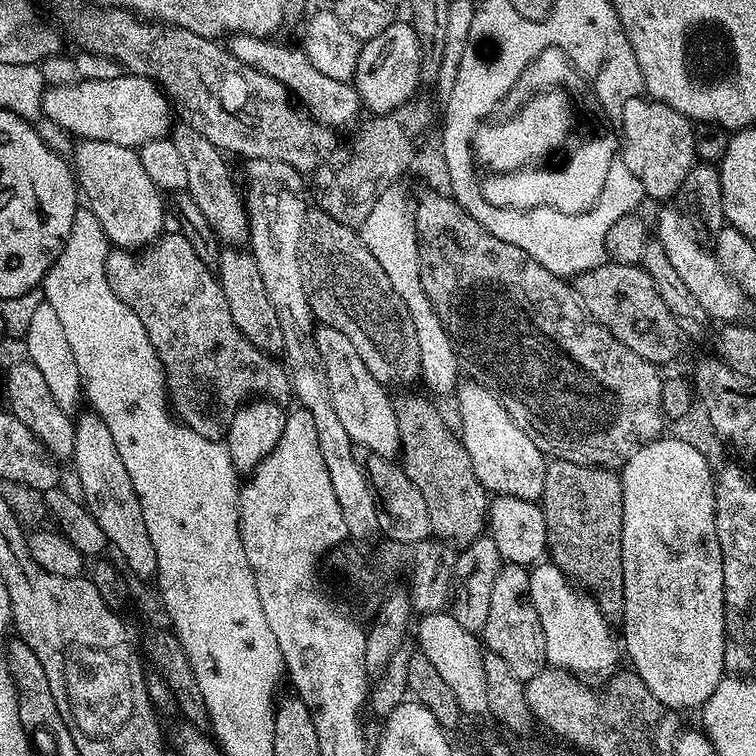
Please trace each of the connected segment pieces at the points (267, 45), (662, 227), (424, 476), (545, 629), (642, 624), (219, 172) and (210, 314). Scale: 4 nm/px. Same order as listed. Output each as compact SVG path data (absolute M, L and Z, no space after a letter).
M236 34L229 40L232 41L227 41L226 47L232 55L237 56L246 66L262 70L262 74L270 74L270 78L282 82L282 86L299 101L303 111L315 123L339 130L343 124L350 123L359 112L362 112L360 95L356 93L355 87L343 80L326 78L326 74L314 70L314 66L310 66L310 58L306 58L303 47L286 48L282 44L275 44L275 39L263 36Z
M664 206L661 208L664 208L661 210L660 213L656 216L656 228L654 224L654 240L655 243L659 246L659 248L666 254L666 258L670 258L670 266L674 266L674 270L678 272L678 278L682 278L682 282L686 282L686 290L690 290L690 294L694 294L694 298L698 300L698 306L702 306L702 310L704 311L705 317L711 318L713 316L716 320L724 320L723 322L736 322L741 319L740 316L744 312L744 304L746 305L746 293L741 290L740 287L732 279L724 273L724 268L722 265L716 261L715 255L711 251L708 252L704 248L700 248L700 244L698 241L695 240L694 237L692 237L692 232L690 229L688 229L689 221L686 219L685 213L681 211L679 207L673 206L673 208L668 208L672 206Z
M404 390L401 396L393 395L392 409L394 418L398 422L398 434L400 435L400 450L398 453L398 463L402 469L402 475L410 478L414 486L422 493L422 498L426 498L426 514L430 514L430 526L433 533L441 541L463 546L474 542L485 531L488 505L490 503L489 493L478 482L478 478L472 469L470 454L466 454L464 441L460 439L455 431L448 429L448 424L444 421L444 416L427 400L427 395L419 396L416 392Z
M551 562L537 563L528 573L528 602L538 614L538 622L542 626L542 638L544 639L544 659L549 665L559 666L577 678L588 678L584 676L608 678L617 671L616 663L622 660L622 652L618 647L617 637L616 640L612 637L612 630L608 626L609 619L600 613L595 600L573 584L564 575L562 569L557 568Z
M657 438L648 444L642 445L642 447L628 459L622 471L619 473L620 481L622 482L622 502L624 503L624 517L622 518L622 582L624 583L624 614L622 623L624 623L624 640L622 636L622 648L626 653L626 660L632 663L629 664L631 671L636 672L638 678L642 678L642 682L646 682L646 690L650 690L650 694L654 694L654 698L658 698L658 702L662 702L670 710L681 710L680 708L699 709L708 701L710 694L714 694L718 682L725 679L726 676L726 669L724 666L724 567L722 566L722 554L720 553L720 543L718 542L718 534L716 533L716 485L714 483L714 468L713 465L708 463L707 457L703 456L694 446L690 446L688 442L673 438L664 439L665 438Z
M191 123L180 124L171 129L170 138L174 142L174 150L178 150L178 158L182 158L182 166L186 166L186 182L188 183L186 191L198 202L198 208L204 214L209 228L217 239L223 243L240 246L248 240L248 213L247 207L243 202L232 182L230 172L224 162L223 153L217 149L212 142L204 138Z
M179 231L170 232L161 235L156 243L148 245L139 254L128 250L109 251L104 260L106 278L114 294L118 294L118 298L122 298L122 302L126 302L126 306L130 306L134 314L142 318L142 326L146 326L146 334L164 367L164 387L176 419L202 434L202 438L220 440L227 433L228 424L237 408L249 398L284 402L284 399L292 396L292 387L283 363L269 353L258 350L244 337L242 330L234 326L230 306L226 306L226 294L222 294L215 271L198 254L194 254L194 246L190 246Z

